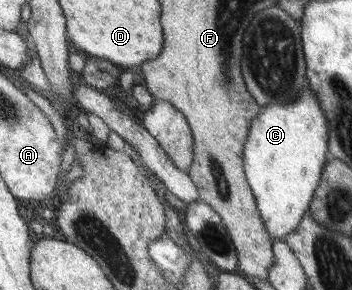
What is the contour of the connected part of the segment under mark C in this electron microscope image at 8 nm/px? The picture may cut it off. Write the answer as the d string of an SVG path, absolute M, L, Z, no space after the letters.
M310 86L293 104L268 104L261 108L244 147L244 173L270 240L286 241L288 234L300 226L311 209L328 157L328 121Z

